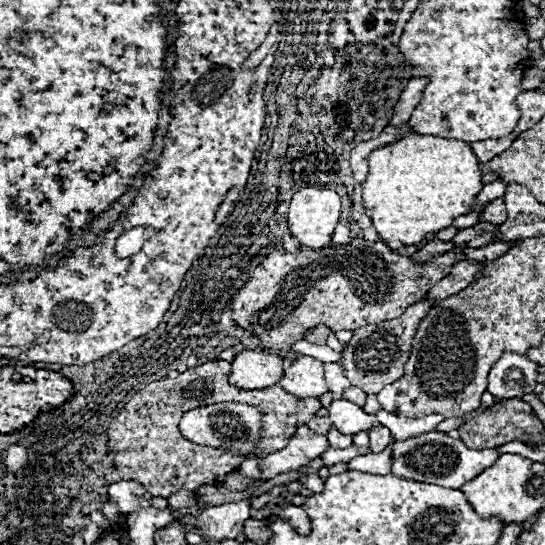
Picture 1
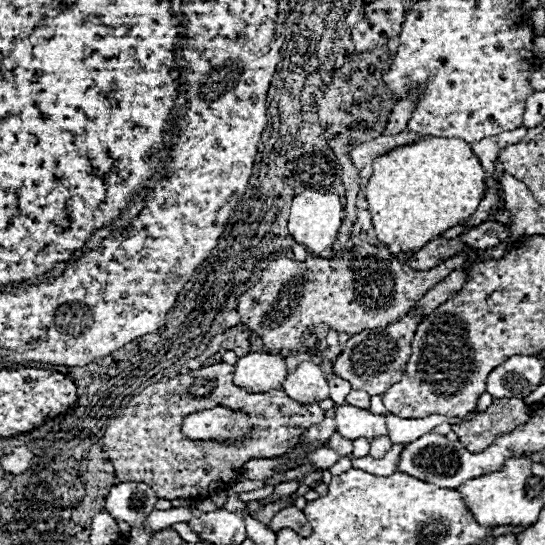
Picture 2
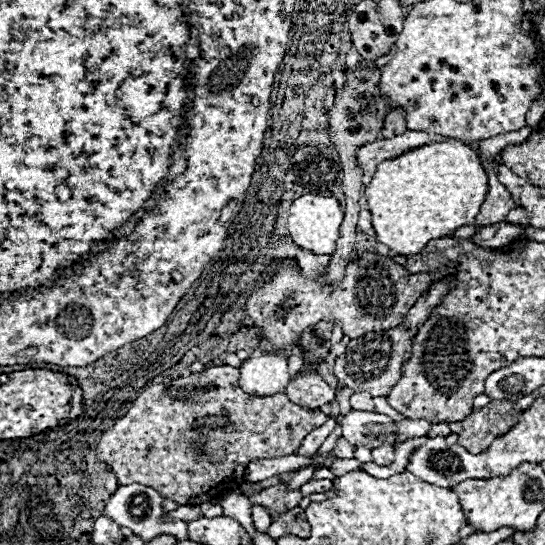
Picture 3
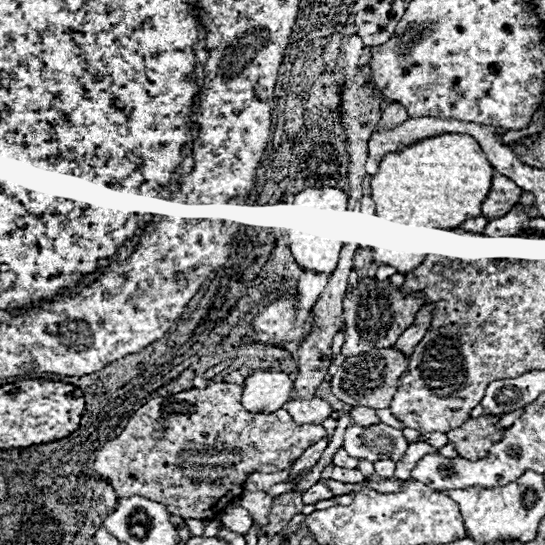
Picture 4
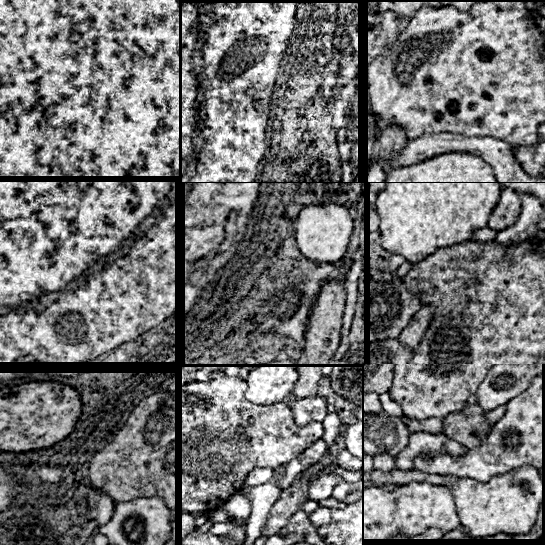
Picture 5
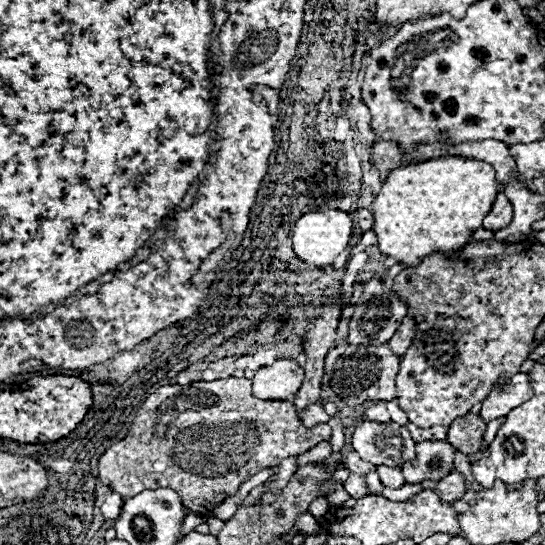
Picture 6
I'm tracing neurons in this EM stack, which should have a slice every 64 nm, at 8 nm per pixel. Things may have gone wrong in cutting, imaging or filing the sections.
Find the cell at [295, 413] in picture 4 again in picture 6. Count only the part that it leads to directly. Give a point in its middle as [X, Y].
[315, 416]

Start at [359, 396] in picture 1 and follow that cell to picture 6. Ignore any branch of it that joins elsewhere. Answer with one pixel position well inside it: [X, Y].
[378, 413]

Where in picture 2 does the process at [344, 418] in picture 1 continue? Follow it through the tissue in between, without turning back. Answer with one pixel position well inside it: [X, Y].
[353, 423]

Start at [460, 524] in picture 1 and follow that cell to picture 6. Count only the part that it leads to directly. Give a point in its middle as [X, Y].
[376, 522]

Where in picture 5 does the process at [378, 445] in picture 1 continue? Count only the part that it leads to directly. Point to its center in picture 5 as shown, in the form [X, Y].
[383, 464]

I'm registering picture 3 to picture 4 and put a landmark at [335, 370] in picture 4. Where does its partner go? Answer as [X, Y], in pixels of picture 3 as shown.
[337, 355]

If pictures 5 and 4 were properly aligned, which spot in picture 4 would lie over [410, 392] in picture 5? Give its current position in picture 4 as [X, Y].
[413, 408]

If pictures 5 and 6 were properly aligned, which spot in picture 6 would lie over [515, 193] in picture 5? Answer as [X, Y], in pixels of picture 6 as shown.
[508, 192]

